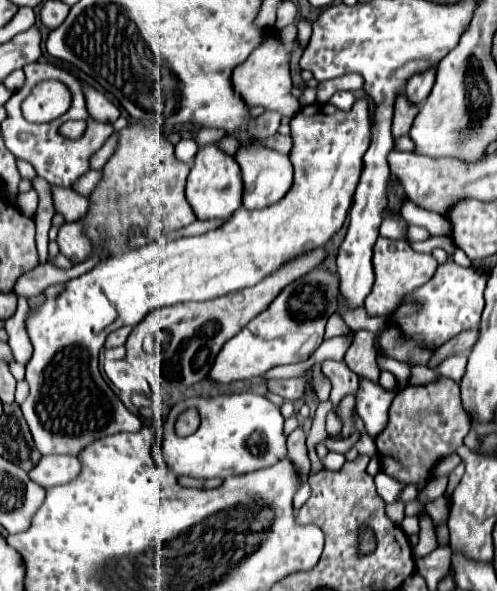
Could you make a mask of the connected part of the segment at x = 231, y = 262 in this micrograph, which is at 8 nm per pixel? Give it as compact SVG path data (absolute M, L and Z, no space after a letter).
M367 97L357 99L349 111L337 109L329 103L305 105L291 121L291 163L295 167L295 181L281 201L259 211L247 211L241 207L235 211L231 221L225 221L221 227L197 237L181 237L165 245L153 241L145 247L113 255L89 273L67 281L65 291L59 297L47 299L41 307L31 311L27 319L27 333L33 343L33 355L25 373L29 395L21 403L21 411L37 449L43 455L79 455L97 439L123 431L139 431L143 427L141 419L119 401L99 373L99 351L103 349L107 335L123 325L137 325L147 313L151 313L151 309L159 309L163 305L209 301L243 287L253 287L295 257L323 247L345 223L363 171L363 155L371 145L371 129L373 109Z

